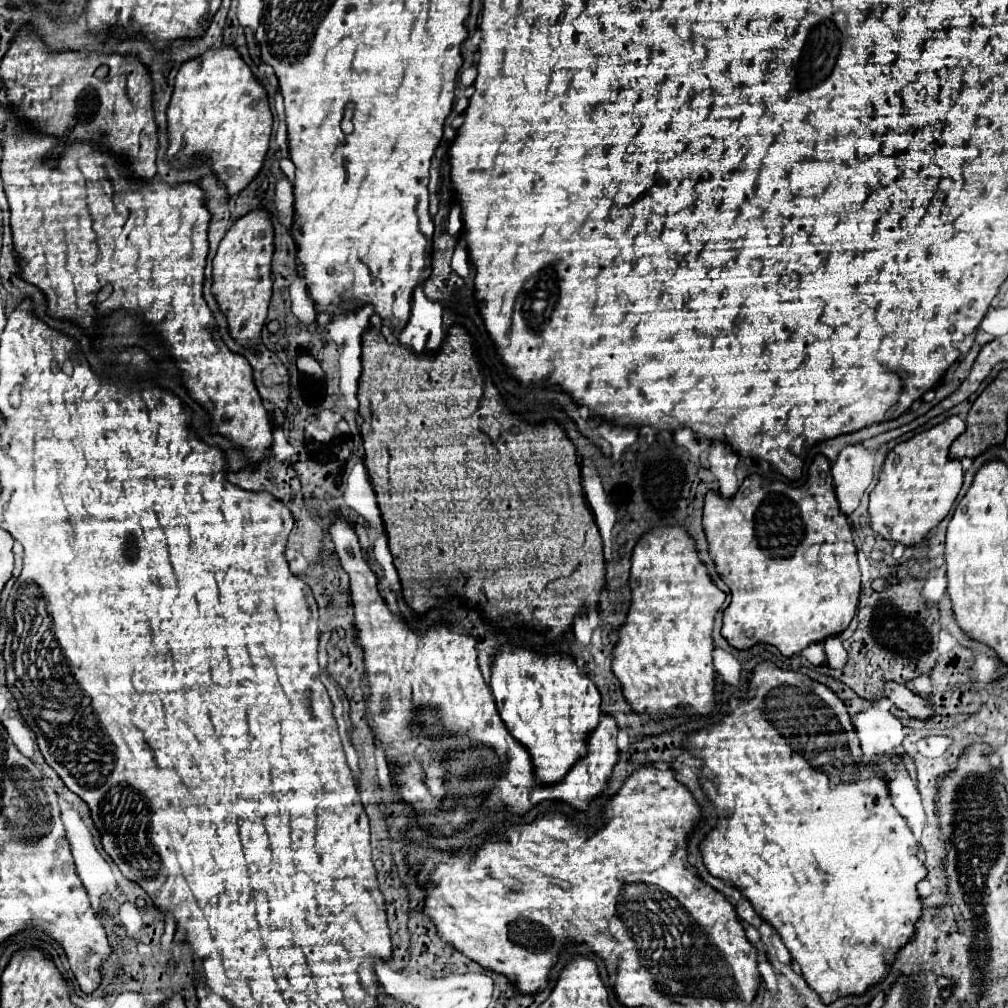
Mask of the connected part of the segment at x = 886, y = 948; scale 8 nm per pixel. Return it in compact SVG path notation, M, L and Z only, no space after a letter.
M763 662L753 670L753 676L749 680L749 690L751 690L751 698L747 700L731 698L729 714L719 724L689 736L687 752L703 760L703 768L699 774L701 788L705 794L709 794L709 798L713 800L719 812L717 826L701 842L703 862L713 876L727 880L735 888L739 888L741 894L751 902L753 910L777 930L793 962L799 964L805 982L821 996L823 1004L831 1004L845 996L861 996L867 992L867 988L887 978L897 952L915 936L915 922L923 914L923 904L921 904L921 896L917 894L917 884L927 876L927 866L917 858L919 842L913 838L913 832L907 826L905 818L893 806L889 798L887 782L881 776L877 776L873 770L861 770L861 766L867 764L867 758L863 756L859 738L855 734L855 726L849 718L845 704L827 686L815 680L809 680L801 672L779 670L773 664Z

